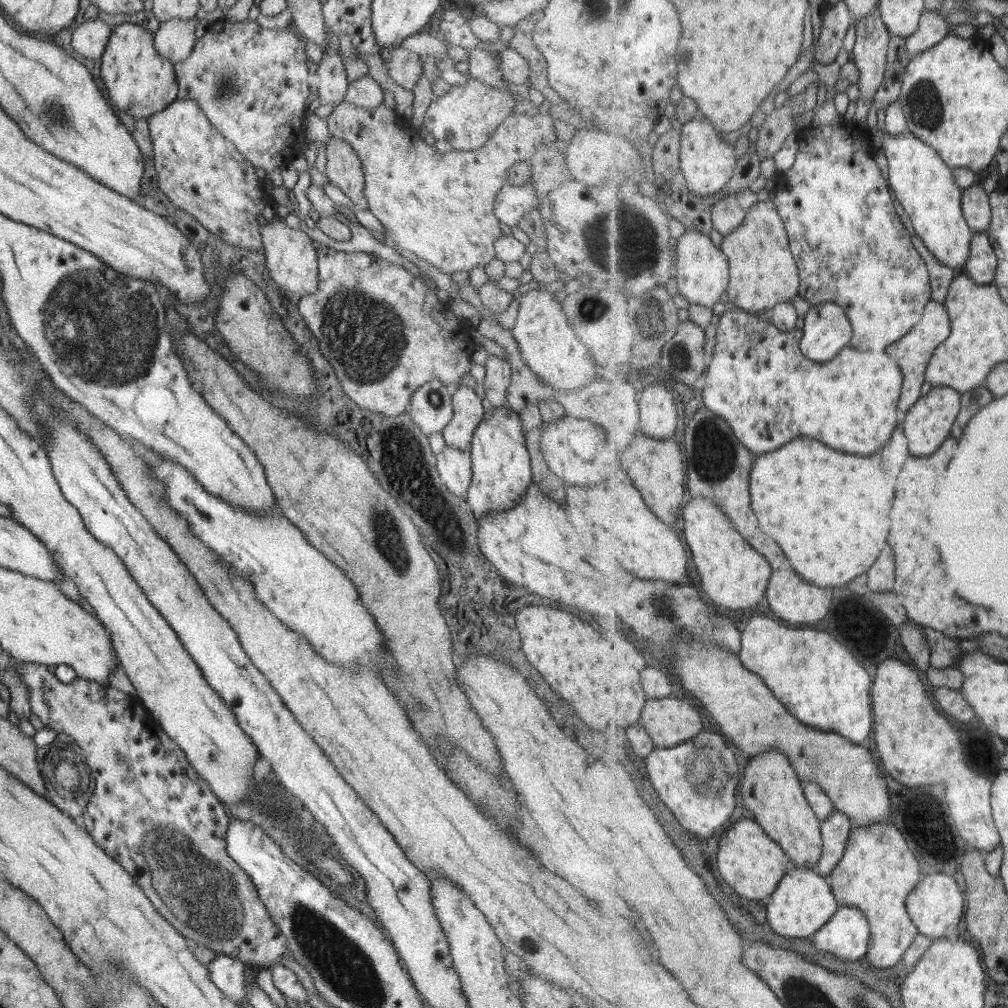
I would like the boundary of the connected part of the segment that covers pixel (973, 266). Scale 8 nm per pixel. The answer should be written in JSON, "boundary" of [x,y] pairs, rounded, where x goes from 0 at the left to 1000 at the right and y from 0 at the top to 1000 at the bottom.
{"boundary":[[[971,230],[966,236],[964,256],[959,266],[962,274],[975,283],[988,282],[993,257],[980,230]]]}

